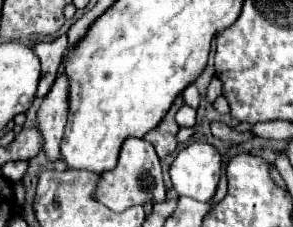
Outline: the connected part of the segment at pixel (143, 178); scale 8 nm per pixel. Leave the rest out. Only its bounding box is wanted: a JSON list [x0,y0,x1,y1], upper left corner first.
[97,139,165,211]

